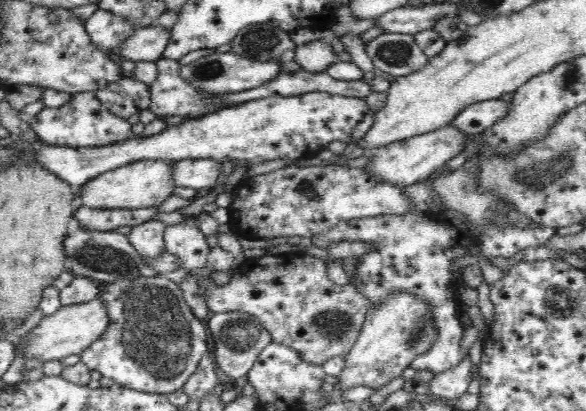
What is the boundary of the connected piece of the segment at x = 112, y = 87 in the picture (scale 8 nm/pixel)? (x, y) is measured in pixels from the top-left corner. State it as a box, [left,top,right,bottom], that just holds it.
[94,77,151,119]

